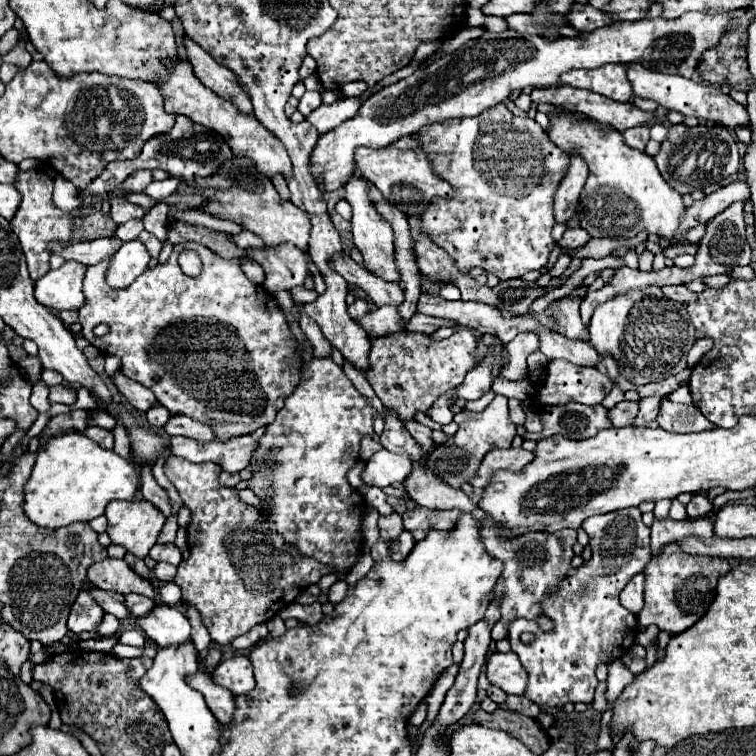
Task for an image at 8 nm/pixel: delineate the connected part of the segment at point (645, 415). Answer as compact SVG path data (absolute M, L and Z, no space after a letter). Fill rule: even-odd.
M642 397L640 403L638 403L640 411L638 411L638 415L636 415L636 419L634 419L632 425L636 425L636 427L644 427L646 423L654 421L656 415L658 415L658 411L660 411L660 403L662 403L662 399L664 399L664 397Z

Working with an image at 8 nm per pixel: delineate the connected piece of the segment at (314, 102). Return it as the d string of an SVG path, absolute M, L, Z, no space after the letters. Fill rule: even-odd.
M306 91L306 93L300 97L298 111L300 111L304 117L308 117L320 103L322 103L322 99L320 99L320 93L318 93L318 91Z

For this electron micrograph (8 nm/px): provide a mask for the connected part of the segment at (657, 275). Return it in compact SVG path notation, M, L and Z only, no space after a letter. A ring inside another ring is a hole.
M736 201L732 203L730 207L726 207L726 211L718 213L710 223L708 223L708 229L706 229L706 235L704 239L700 241L700 249L696 253L696 261L692 267L688 269L680 269L680 267L664 267L662 271L650 271L650 273L642 273L642 271L634 271L634 269L628 269L628 267L622 267L616 271L616 277L612 279L610 285L604 285L600 291L588 291L586 299L582 301L582 307L580 307L580 317L582 317L582 323L588 325L590 323L590 317L592 317L592 311L604 303L606 299L612 299L614 295L618 295L620 291L630 291L630 289L642 289L642 287L650 287L650 285L658 285L658 287L664 287L664 285L684 285L684 283L690 283L698 277L706 277L706 275L718 275L718 273L728 273L738 267L738 265L750 265L750 247L746 243L746 231L744 231L744 201Z

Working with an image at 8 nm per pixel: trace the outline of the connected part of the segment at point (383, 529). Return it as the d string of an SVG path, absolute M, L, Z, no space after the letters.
M392 511L390 515L380 515L380 519L378 519L378 529L380 529L380 535L384 537L386 543L388 543L390 539L396 539L398 533L404 531L402 515L398 515L396 511Z

